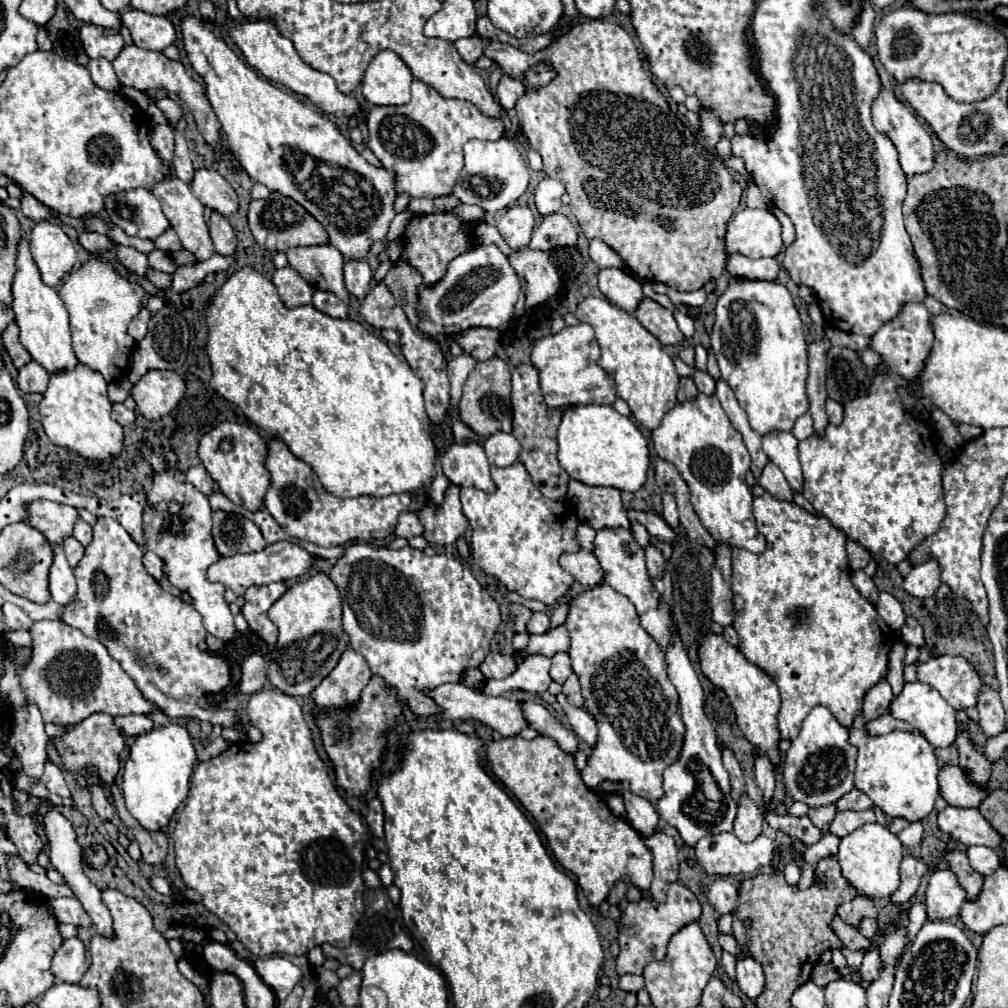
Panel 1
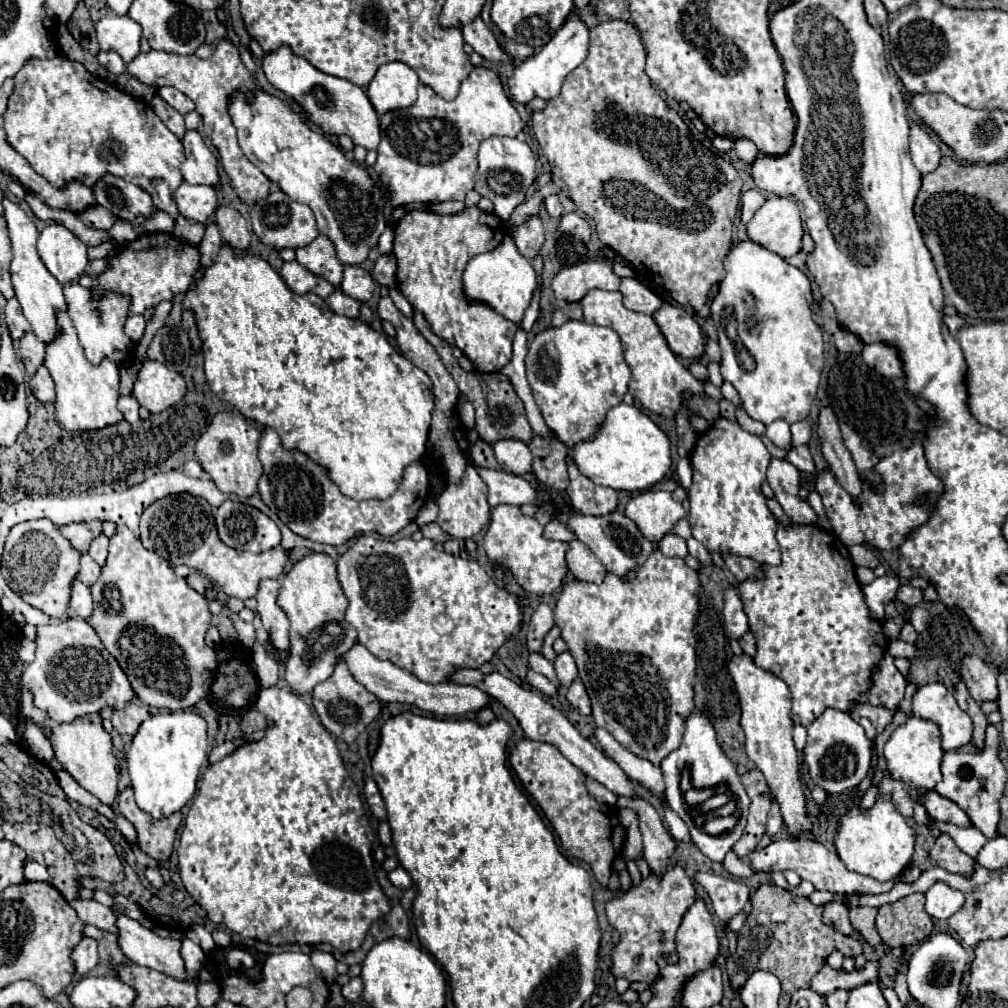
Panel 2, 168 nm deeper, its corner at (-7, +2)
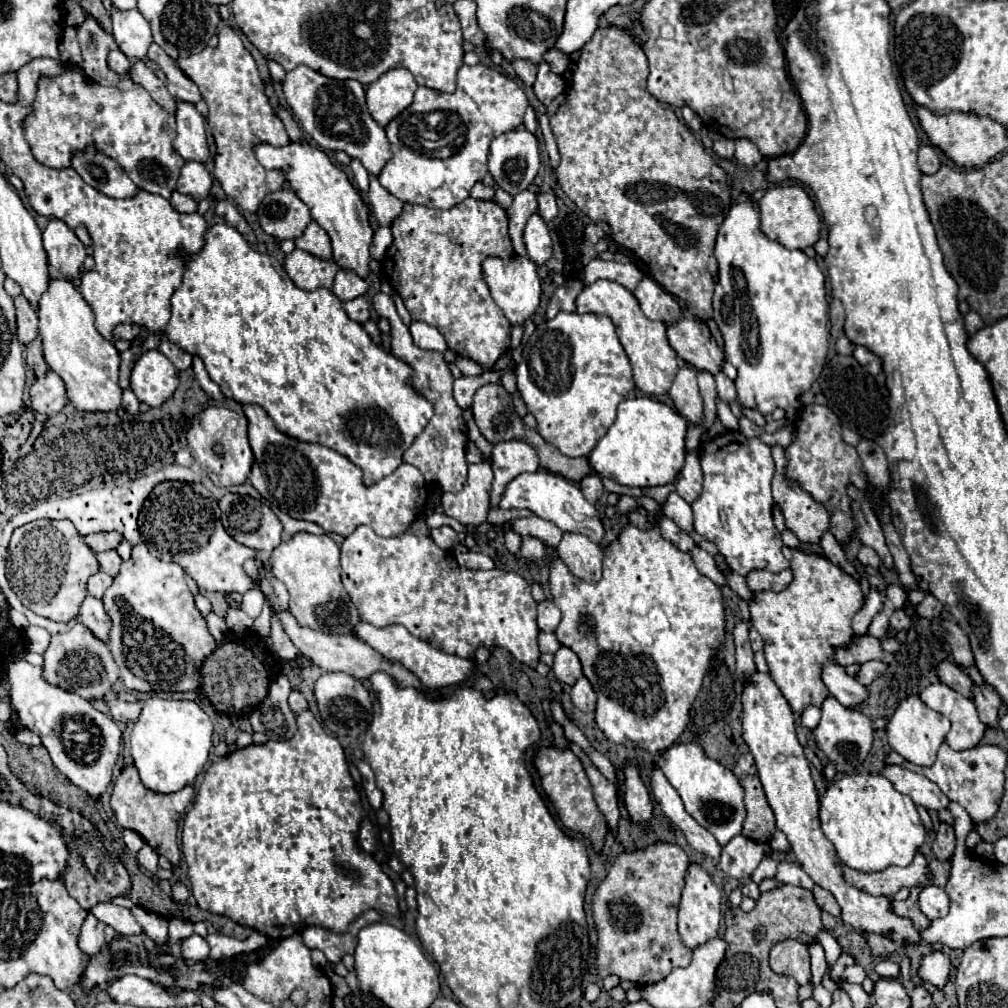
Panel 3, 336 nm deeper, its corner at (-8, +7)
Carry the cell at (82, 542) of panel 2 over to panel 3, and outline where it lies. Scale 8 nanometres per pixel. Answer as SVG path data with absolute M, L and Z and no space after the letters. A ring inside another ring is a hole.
M100 531L100 533L90 533L86 537L82 537L84 543L94 551L108 551L108 549L116 549L116 545L120 543L120 533L116 531Z

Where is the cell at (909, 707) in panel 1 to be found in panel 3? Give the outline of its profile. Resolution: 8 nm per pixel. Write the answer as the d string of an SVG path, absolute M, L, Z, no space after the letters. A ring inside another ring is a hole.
M944 683L928 685L922 693L920 699L934 711L946 715L952 721L952 731L946 735L946 743L952 749L970 749L980 743L984 737L986 725L980 723L976 705L962 697L960 693L952 691Z

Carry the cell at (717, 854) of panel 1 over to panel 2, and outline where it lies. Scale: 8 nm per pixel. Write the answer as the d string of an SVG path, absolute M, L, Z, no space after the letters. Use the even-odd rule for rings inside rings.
M777 838L765 850L755 850L749 856L745 856L745 860L751 862L755 872L771 872L771 870L783 872L783 870L791 868L803 880L809 880L817 890L829 890L829 892L839 892L839 894L841 892L845 892L845 894L883 894L883 892L889 892L893 888L893 884L895 884L895 880L879 882L879 880L849 872L835 852L831 852L823 844L811 842L811 840Z

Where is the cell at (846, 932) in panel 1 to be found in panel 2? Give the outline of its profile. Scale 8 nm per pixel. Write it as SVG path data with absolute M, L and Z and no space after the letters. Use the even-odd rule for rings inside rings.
M827 902L823 906L823 922L833 926L835 930L839 930L843 934L853 934L853 926L849 922L847 906L841 902Z

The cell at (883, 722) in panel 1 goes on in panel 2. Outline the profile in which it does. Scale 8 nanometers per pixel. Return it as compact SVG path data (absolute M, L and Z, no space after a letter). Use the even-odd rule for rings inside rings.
M863 702L853 704L851 710L849 710L849 714L853 716L855 722L859 722L859 724L865 728L865 732L867 732L867 736L869 736L871 740L873 740L879 732L883 732L883 728L885 728L885 726L891 722L891 718L893 718L893 712L891 712L891 710L881 708L881 706L871 706L869 702L867 702L867 704L863 704Z

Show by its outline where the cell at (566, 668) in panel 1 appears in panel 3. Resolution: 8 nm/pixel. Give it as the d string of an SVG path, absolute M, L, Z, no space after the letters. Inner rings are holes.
M560 647L554 655L554 665L552 665L552 671L554 671L554 677L560 681L560 683L566 683L566 685L574 685L574 681L578 677L582 677L582 667L580 667L580 659L578 655L568 649L568 647Z

